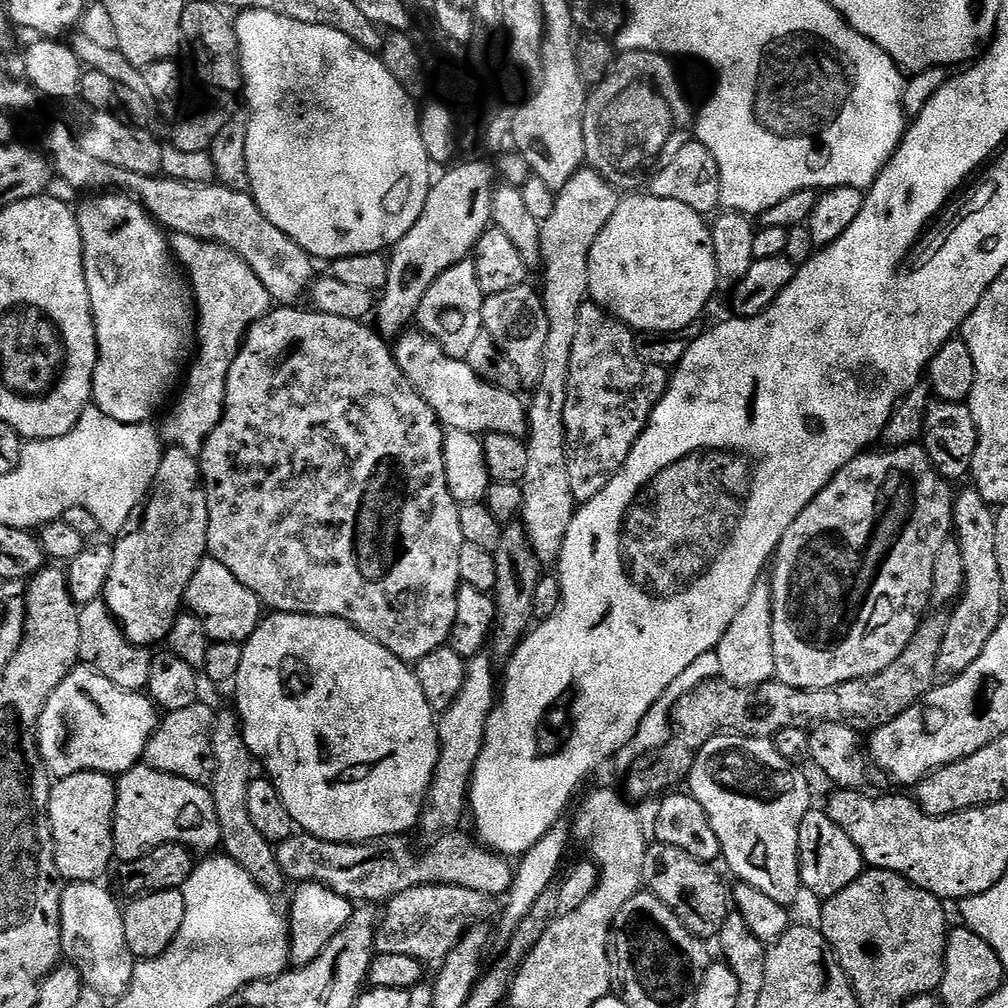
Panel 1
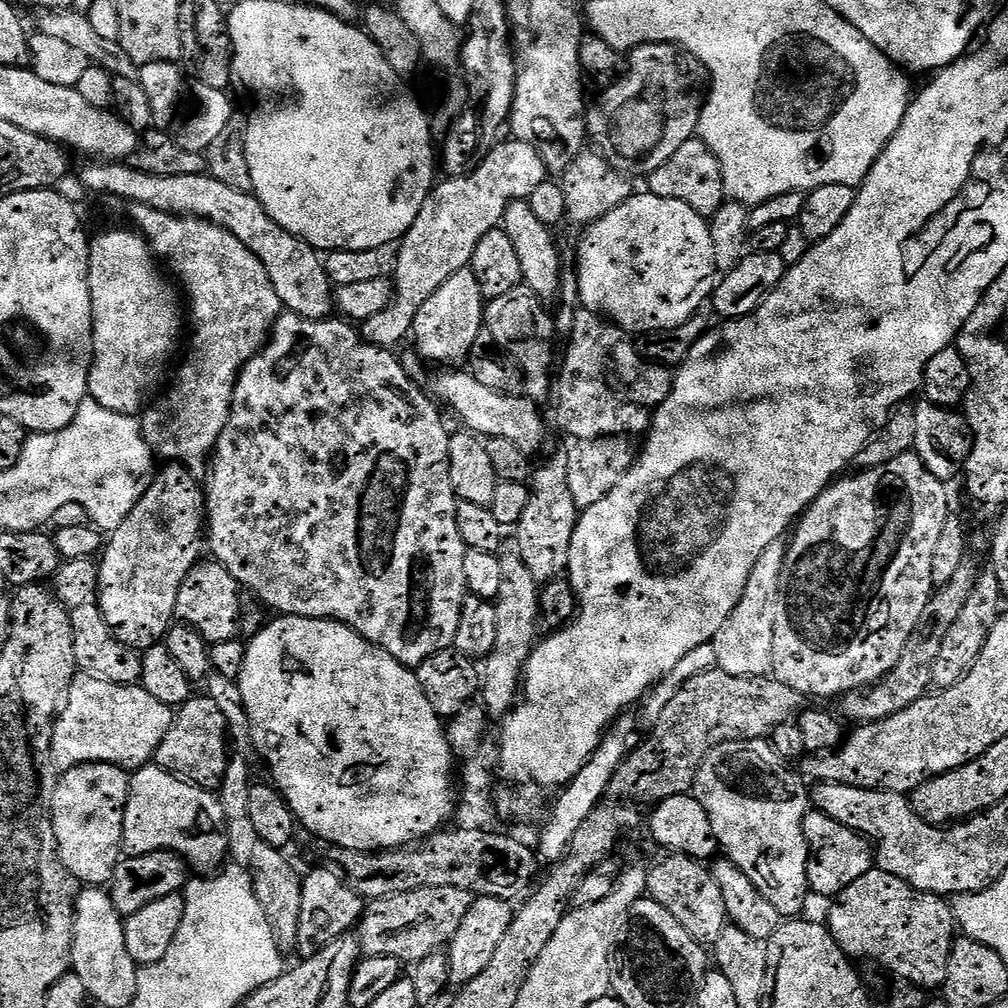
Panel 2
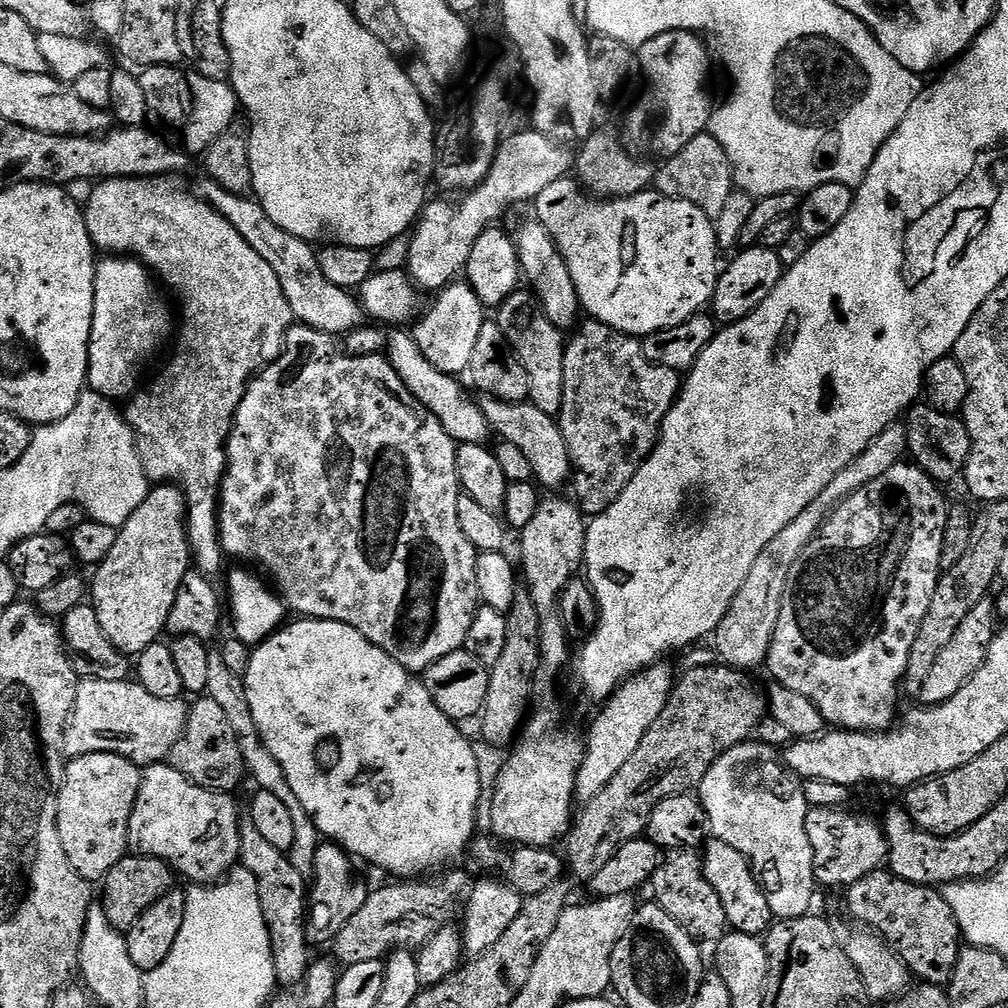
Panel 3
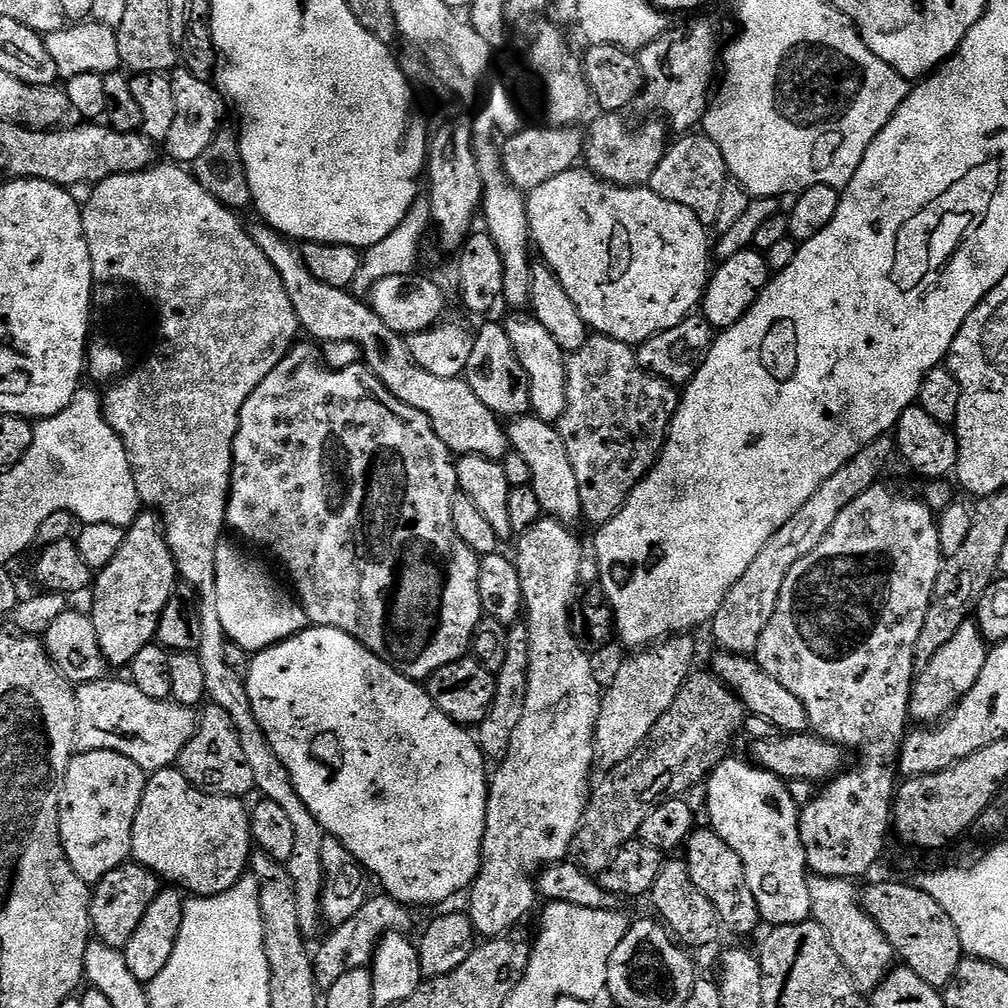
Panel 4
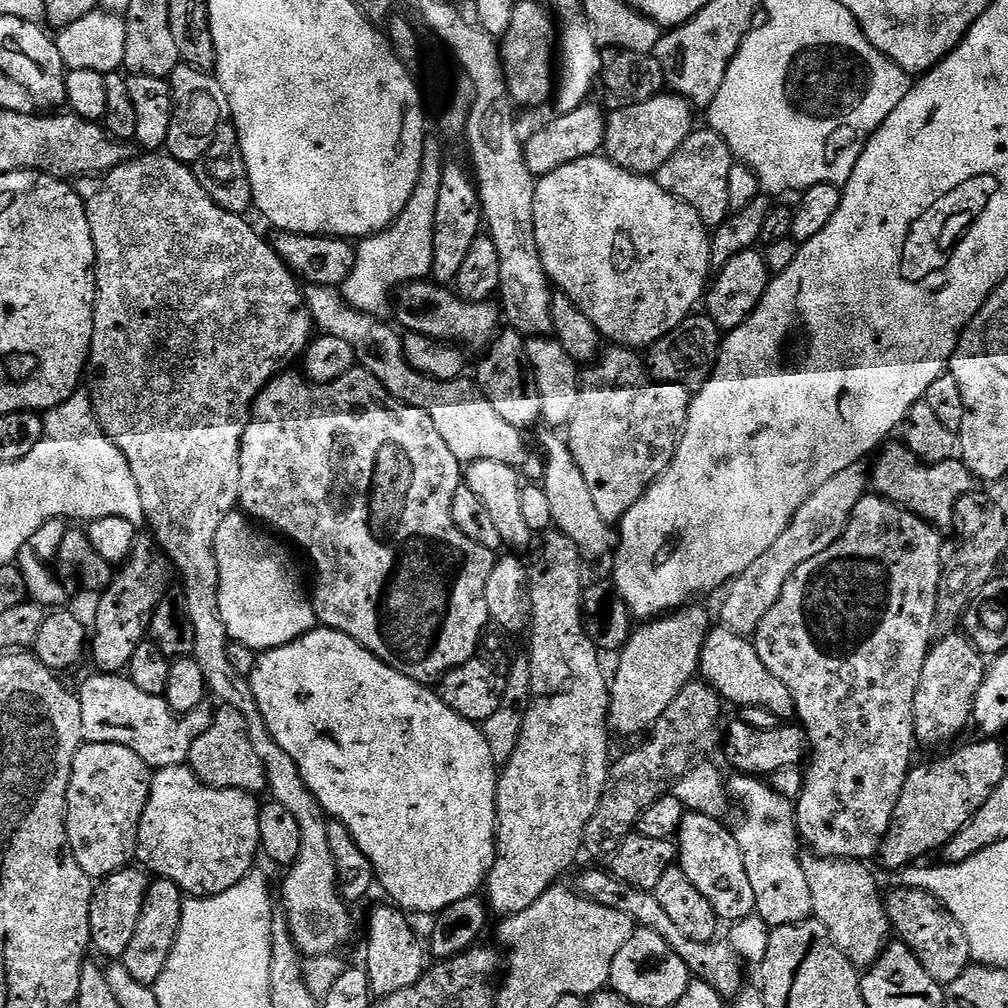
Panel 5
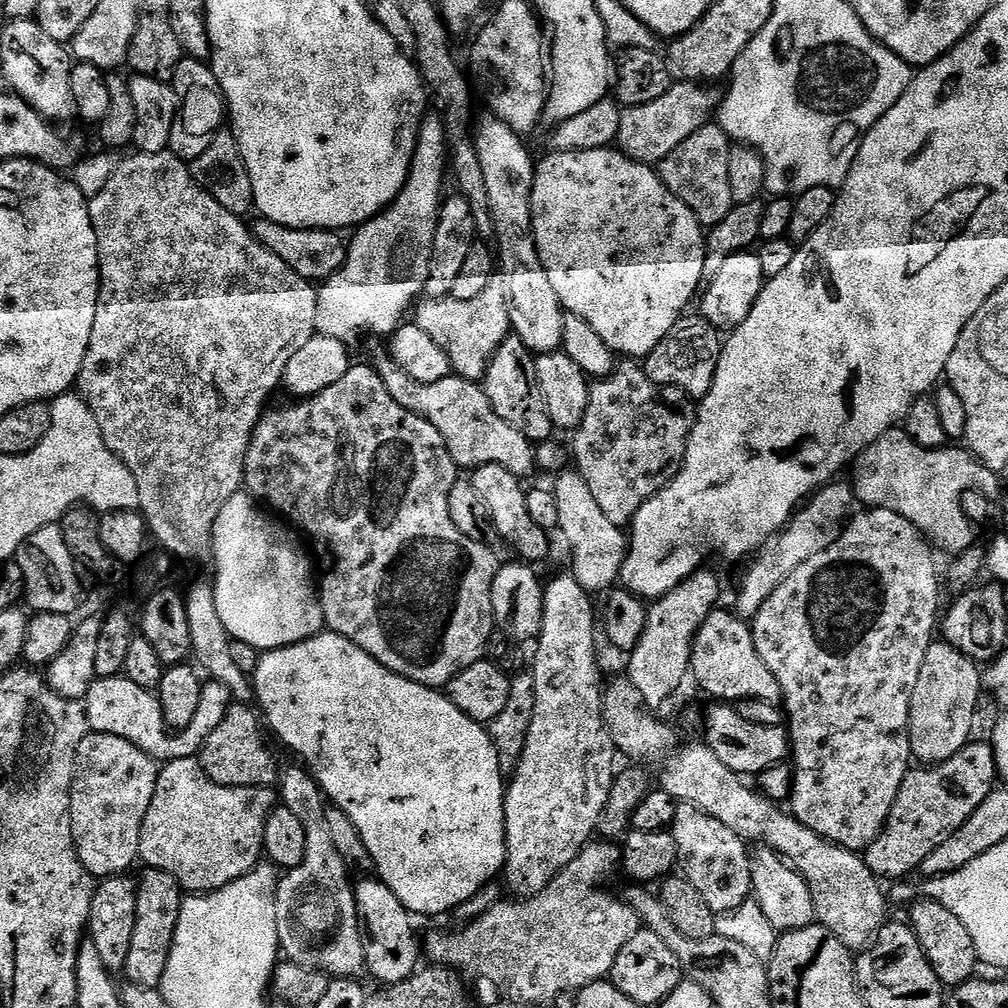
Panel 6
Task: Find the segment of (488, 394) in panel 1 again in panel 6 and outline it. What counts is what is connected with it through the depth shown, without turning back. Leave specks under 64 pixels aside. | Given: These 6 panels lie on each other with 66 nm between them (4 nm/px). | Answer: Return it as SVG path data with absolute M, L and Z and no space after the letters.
M565 470L555 477L556 502L558 504L558 532L564 535L566 543L572 547L572 568L571 575L582 585L584 591L589 594L607 593L620 580L620 571L624 565L624 557L628 554L629 537L625 529L619 524L610 522L602 510L598 510L598 502L594 502L594 496L590 494L590 488L575 470Z

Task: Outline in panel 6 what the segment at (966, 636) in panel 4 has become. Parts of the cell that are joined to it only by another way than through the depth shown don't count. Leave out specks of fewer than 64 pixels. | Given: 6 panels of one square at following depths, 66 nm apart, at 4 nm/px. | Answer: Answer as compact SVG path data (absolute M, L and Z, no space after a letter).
M934 642L930 645L926 658L922 662L922 670L918 670L918 682L914 682L908 715L908 741L912 747L912 760L917 765L941 764L954 758L958 750L968 745L973 739L972 723L976 720L976 707L980 704L980 692L982 693L982 672L977 661L963 656L949 644Z

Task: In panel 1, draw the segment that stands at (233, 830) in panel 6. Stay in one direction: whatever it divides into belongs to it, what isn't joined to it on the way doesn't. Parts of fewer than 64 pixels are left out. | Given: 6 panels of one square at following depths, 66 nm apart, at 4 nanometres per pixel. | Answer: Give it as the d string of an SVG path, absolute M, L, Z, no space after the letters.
M134 767L118 780L114 840L116 860L120 862L142 858L163 844L185 844L196 854L215 853L221 842L218 810L212 793L204 784L195 784L156 768Z

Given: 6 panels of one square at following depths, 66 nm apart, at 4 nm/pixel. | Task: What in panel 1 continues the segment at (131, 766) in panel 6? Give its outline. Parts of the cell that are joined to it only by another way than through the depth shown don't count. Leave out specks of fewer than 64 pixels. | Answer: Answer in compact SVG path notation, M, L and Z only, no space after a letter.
M79 772L59 777L53 783L50 794L48 817L50 830L54 834L54 854L61 877L68 882L103 881L108 867L116 860L116 842L114 840L114 814L116 813L117 781L104 772Z

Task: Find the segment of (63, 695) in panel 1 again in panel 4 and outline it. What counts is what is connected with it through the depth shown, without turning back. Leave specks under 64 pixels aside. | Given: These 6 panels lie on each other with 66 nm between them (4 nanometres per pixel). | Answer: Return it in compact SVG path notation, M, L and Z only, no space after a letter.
M112 679L95 680L76 688L76 739L79 747L85 752L118 752L138 762L138 766L149 774L173 767L179 761L186 742L194 738L198 723L197 709L177 704L173 699L150 698L127 679Z

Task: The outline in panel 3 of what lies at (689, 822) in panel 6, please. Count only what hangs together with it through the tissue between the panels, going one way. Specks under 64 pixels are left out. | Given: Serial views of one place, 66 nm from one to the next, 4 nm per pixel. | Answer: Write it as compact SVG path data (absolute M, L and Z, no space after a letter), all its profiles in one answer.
M715 838L709 839L702 849L704 873L710 886L714 886L718 898L722 898L722 906L726 906L726 918L735 931L751 936L763 937L774 923L770 910L770 902L766 902L766 894L760 889L760 883L752 875L752 865L734 846L726 846L726 842Z

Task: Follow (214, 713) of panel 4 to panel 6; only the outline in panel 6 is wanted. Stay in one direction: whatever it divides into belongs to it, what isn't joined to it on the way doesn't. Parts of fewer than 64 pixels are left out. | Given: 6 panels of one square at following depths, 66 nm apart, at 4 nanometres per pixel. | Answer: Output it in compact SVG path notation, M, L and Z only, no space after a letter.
M233 703L222 722L218 722L218 730L207 736L200 750L198 759L205 774L224 788L272 788L277 783L276 760L264 745L264 736L260 733L261 721L252 710L247 704Z

